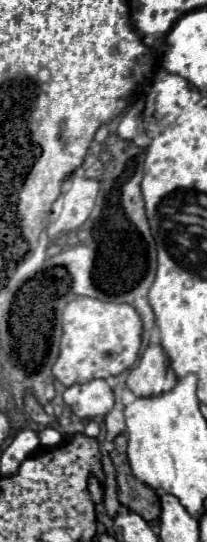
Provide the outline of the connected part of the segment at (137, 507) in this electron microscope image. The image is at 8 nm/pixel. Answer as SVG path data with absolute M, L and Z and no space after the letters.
M118 435L114 439L114 451L110 459L116 467L116 481L118 481L118 499L130 511L136 511L146 521L154 521L160 515L160 499L152 487L138 481L128 465L126 459L126 435Z

